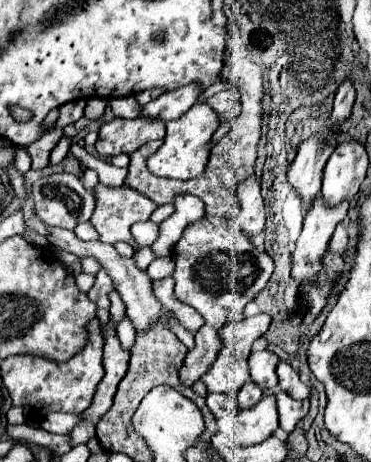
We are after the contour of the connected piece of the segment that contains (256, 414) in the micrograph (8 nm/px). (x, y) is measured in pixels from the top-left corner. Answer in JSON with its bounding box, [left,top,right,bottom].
[233,393,279,445]

